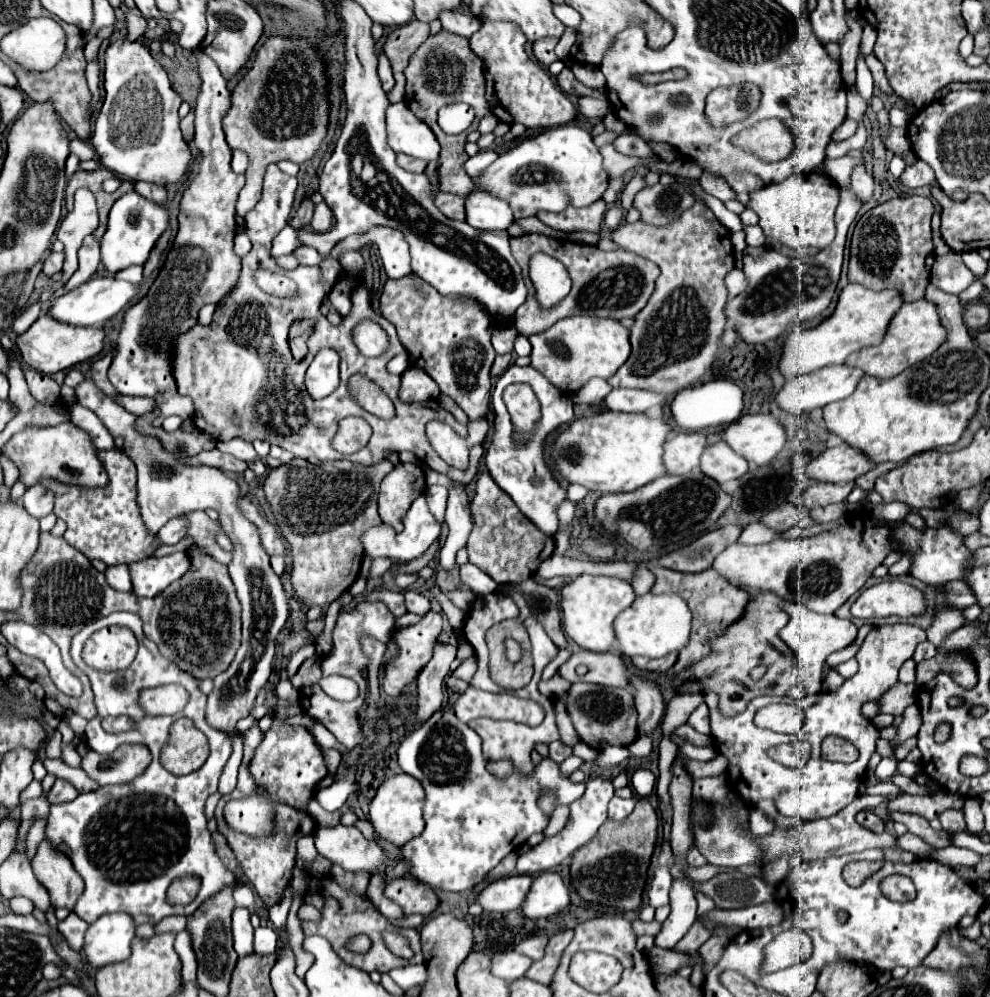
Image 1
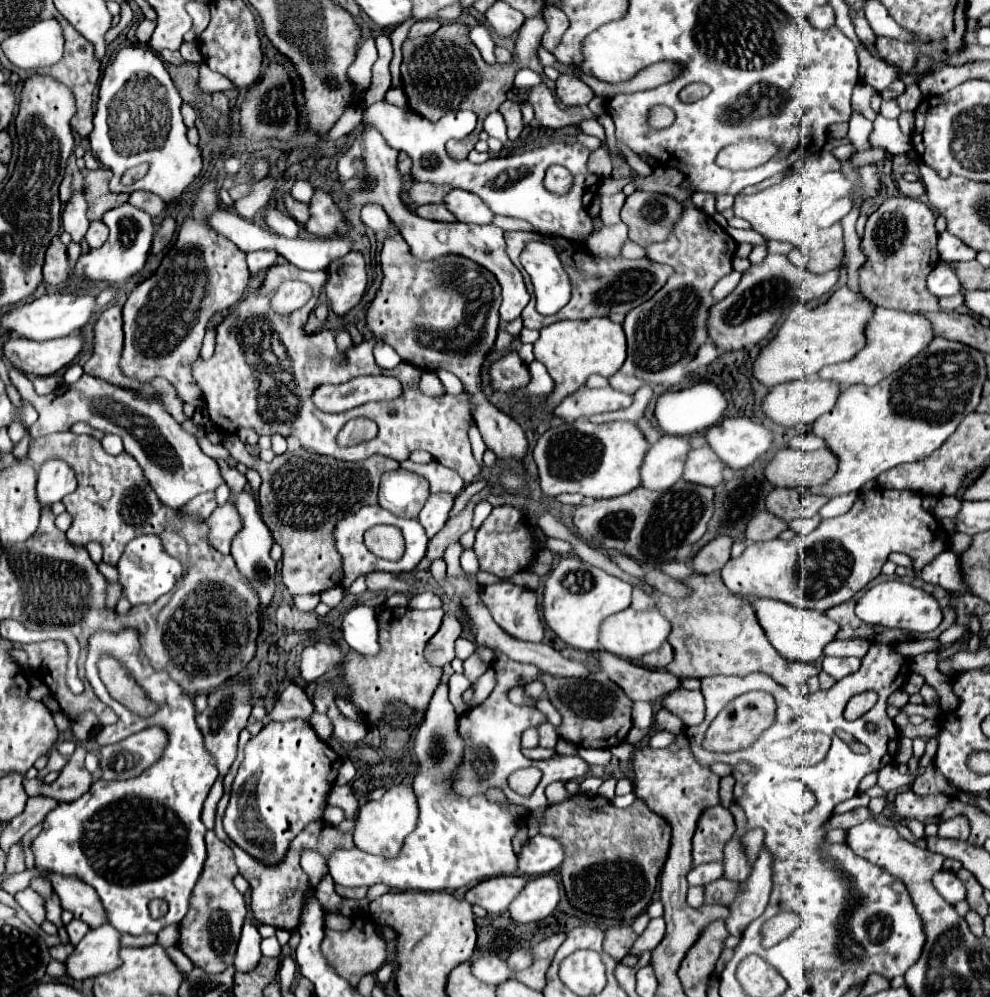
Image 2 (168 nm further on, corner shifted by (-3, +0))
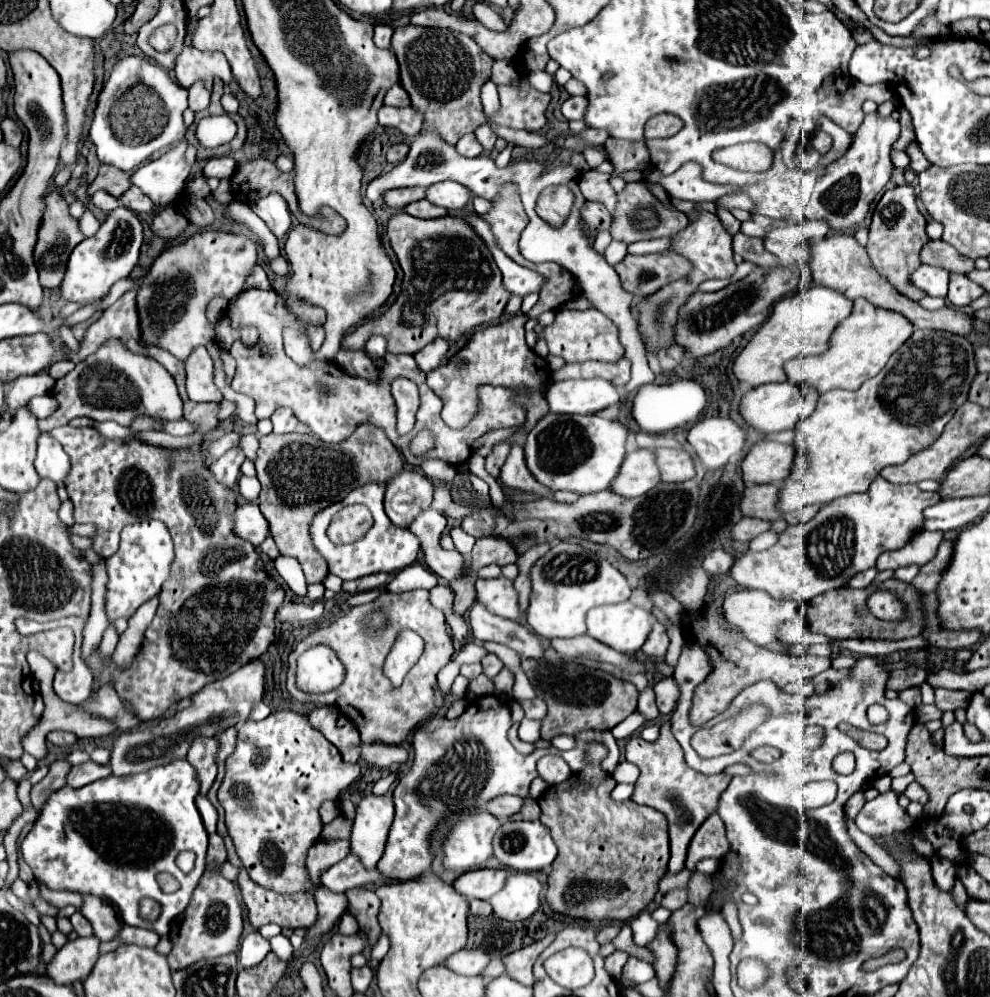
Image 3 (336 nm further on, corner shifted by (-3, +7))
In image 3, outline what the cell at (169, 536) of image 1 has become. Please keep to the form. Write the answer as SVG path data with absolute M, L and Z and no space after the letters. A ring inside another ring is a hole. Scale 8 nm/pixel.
M232 447L230 451L226 451L218 461L214 461L210 465L212 473L216 475L216 479L220 479L220 483L232 487L238 481L240 475L240 465L244 463L246 455L242 453L240 447Z

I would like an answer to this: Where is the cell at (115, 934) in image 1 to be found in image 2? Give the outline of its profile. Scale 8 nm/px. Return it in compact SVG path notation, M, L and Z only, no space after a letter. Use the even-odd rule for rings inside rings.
M102 924L90 930L68 956L68 974L76 980L86 980L112 972L120 966L120 940L122 932L118 932L112 924Z

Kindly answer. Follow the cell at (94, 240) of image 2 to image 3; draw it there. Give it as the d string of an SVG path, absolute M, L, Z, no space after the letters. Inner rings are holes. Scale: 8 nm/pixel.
M98 189L98 191L92 195L92 205L94 205L96 209L100 209L102 213L110 213L110 211L112 211L114 207L118 207L120 203L118 203L118 199L112 197L108 191Z

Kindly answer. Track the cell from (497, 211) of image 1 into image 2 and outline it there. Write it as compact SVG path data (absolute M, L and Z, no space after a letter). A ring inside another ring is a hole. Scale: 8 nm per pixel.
M460 188L452 190L448 194L448 198L444 198L444 202L446 202L448 210L452 210L454 216L466 224L492 224L492 220L496 216L484 200L480 200L476 194L464 192Z

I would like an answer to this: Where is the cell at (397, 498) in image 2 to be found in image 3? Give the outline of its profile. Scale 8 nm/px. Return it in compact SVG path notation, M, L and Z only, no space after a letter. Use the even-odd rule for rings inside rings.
M402 471L386 485L384 509L396 527L408 527L432 503L434 485L416 471Z

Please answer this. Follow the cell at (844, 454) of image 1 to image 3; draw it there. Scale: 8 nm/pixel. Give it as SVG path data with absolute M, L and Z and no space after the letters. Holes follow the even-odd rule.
M760 441L742 461L744 483L782 483L792 471L794 447L778 441Z

